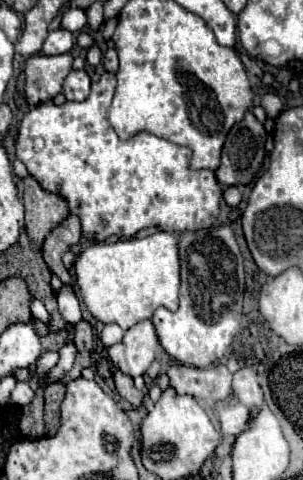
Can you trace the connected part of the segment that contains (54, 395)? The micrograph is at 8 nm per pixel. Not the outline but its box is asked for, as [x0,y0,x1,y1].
[45,382,65,436]

